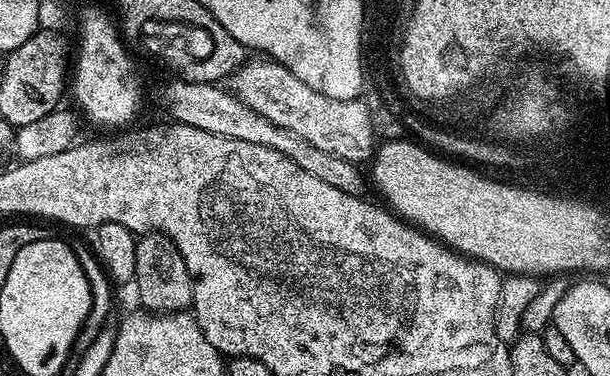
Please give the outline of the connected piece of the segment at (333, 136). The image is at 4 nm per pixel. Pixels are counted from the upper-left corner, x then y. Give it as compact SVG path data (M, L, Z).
M263 57L252 58L230 76L229 83L230 90L245 105L249 105L249 109L257 109L261 117L269 117L275 125L297 133L297 137L305 137L309 145L325 153L333 153L333 157L363 165L377 150L371 107L367 108L359 99L325 97L325 93L317 93L317 89L305 85L301 77L280 63Z

